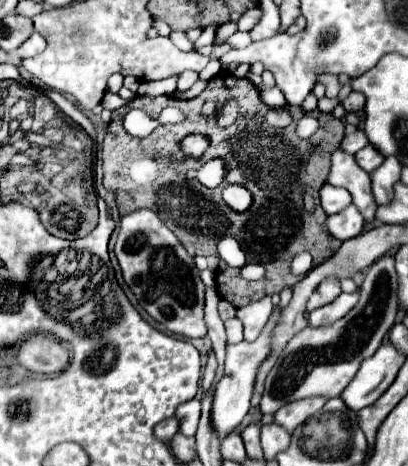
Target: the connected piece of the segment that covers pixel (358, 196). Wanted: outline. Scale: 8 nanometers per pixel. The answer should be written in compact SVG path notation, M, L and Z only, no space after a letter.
M341 147L333 151L329 177L331 179L327 179L327 183L347 189L351 193L353 205L359 209L359 213L367 221L373 221L377 205L373 203L373 195L371 195L371 177L355 163L355 157L351 153L343 151Z

